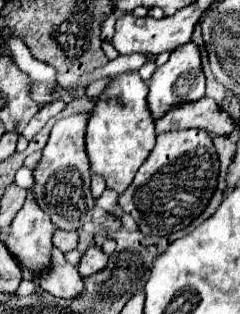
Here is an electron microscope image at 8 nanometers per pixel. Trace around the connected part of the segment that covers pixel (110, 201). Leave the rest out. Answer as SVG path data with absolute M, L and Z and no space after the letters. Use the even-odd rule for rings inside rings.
M107 189L107 191L99 197L97 205L99 205L99 207L103 207L105 211L113 211L113 207L117 205L117 193L113 193L113 191L109 191L109 189Z

